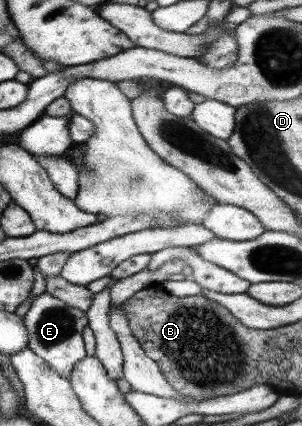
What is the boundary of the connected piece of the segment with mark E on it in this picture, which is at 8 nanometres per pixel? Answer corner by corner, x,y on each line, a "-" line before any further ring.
44,292
34,297
32,305
23,317
25,328
28,332
28,346
55,369
63,378
69,379
73,367
87,356
82,332
88,326
86,312
67,306
60,298

